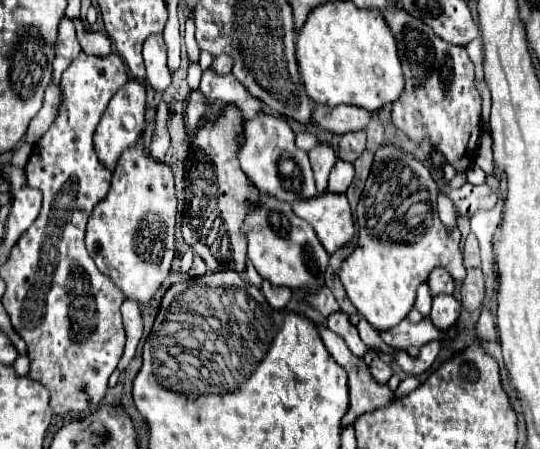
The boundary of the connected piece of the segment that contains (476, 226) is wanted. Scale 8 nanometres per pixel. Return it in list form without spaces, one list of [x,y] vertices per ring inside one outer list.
[[[498,193],[497,206],[493,210],[481,210],[471,216],[471,232],[477,236],[481,246],[482,271],[485,280],[485,301],[492,301],[496,297],[496,274],[493,270],[493,232],[501,220],[503,199]]]

